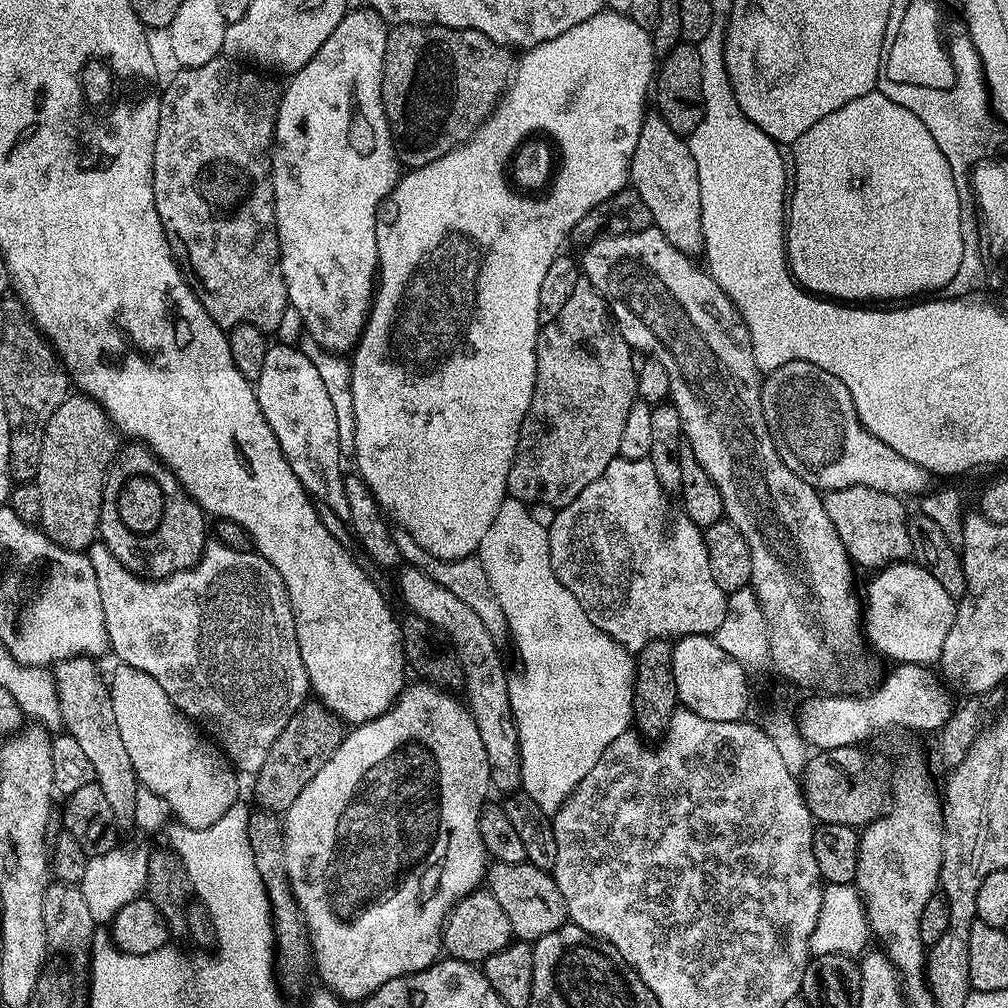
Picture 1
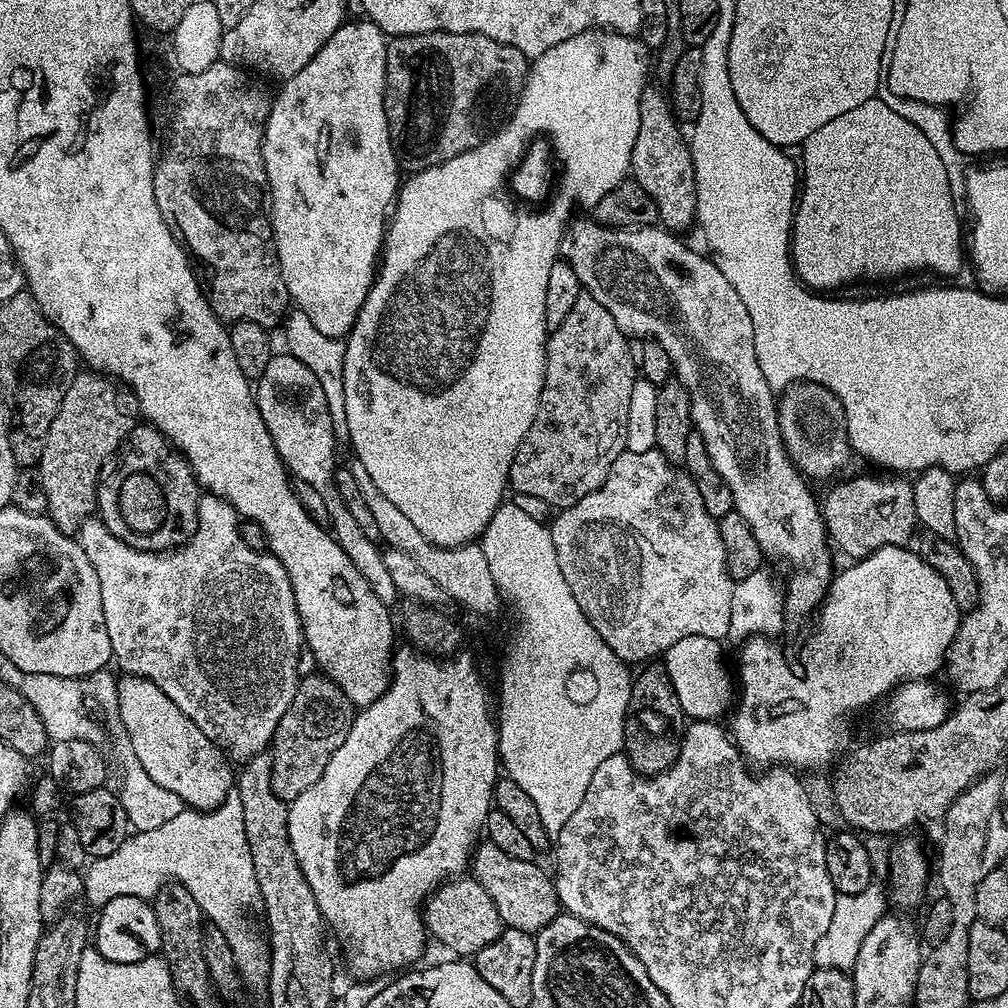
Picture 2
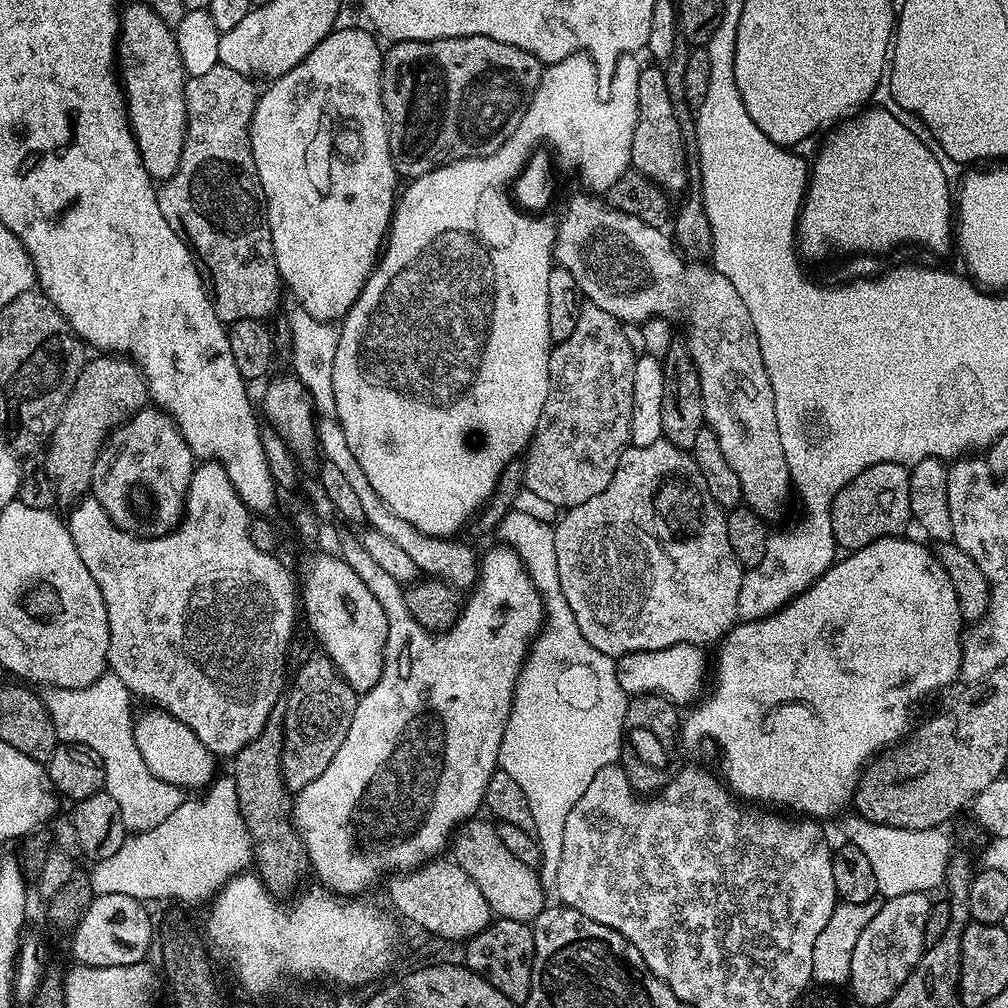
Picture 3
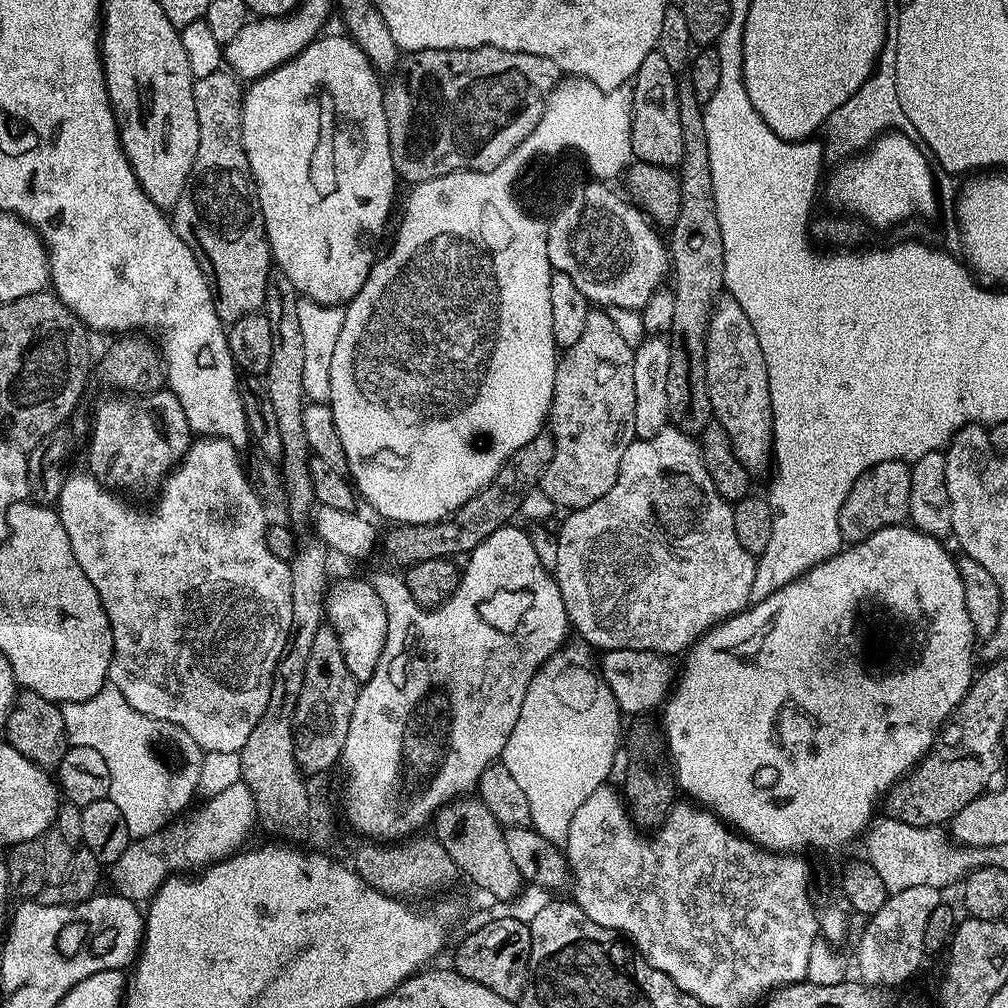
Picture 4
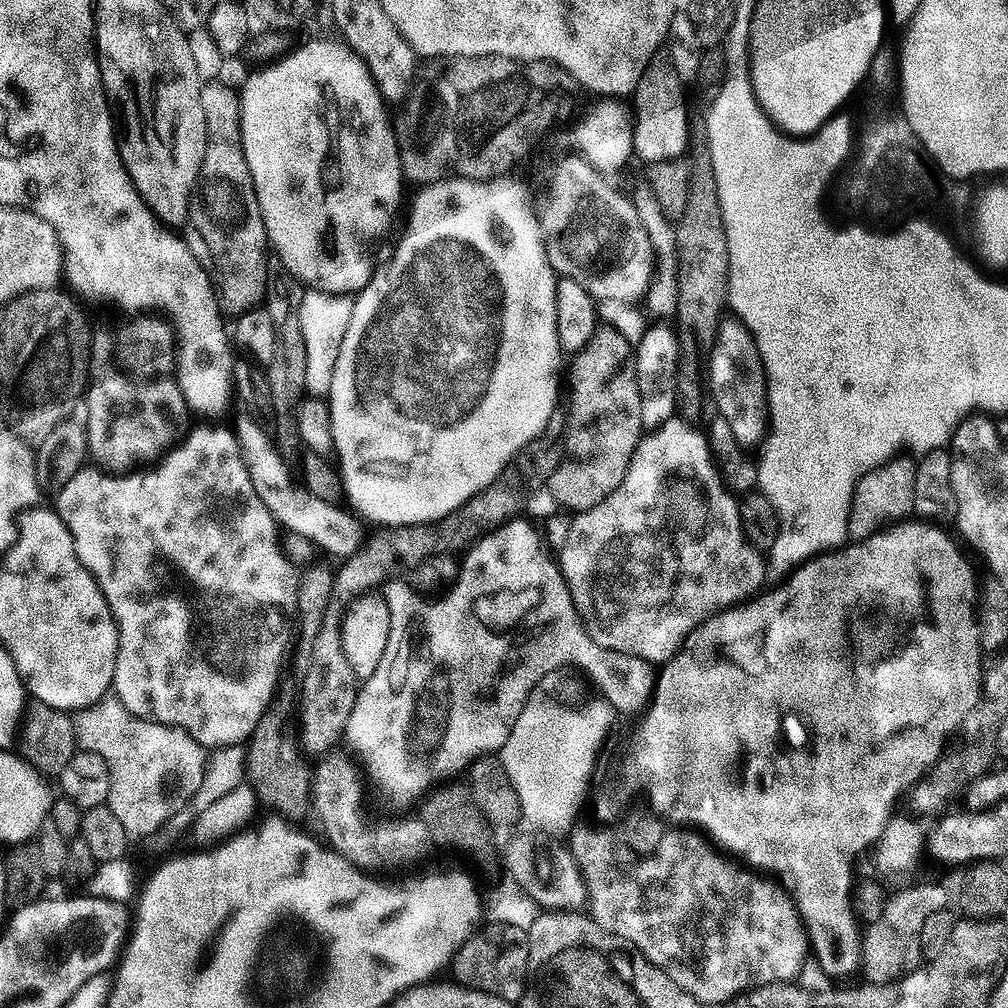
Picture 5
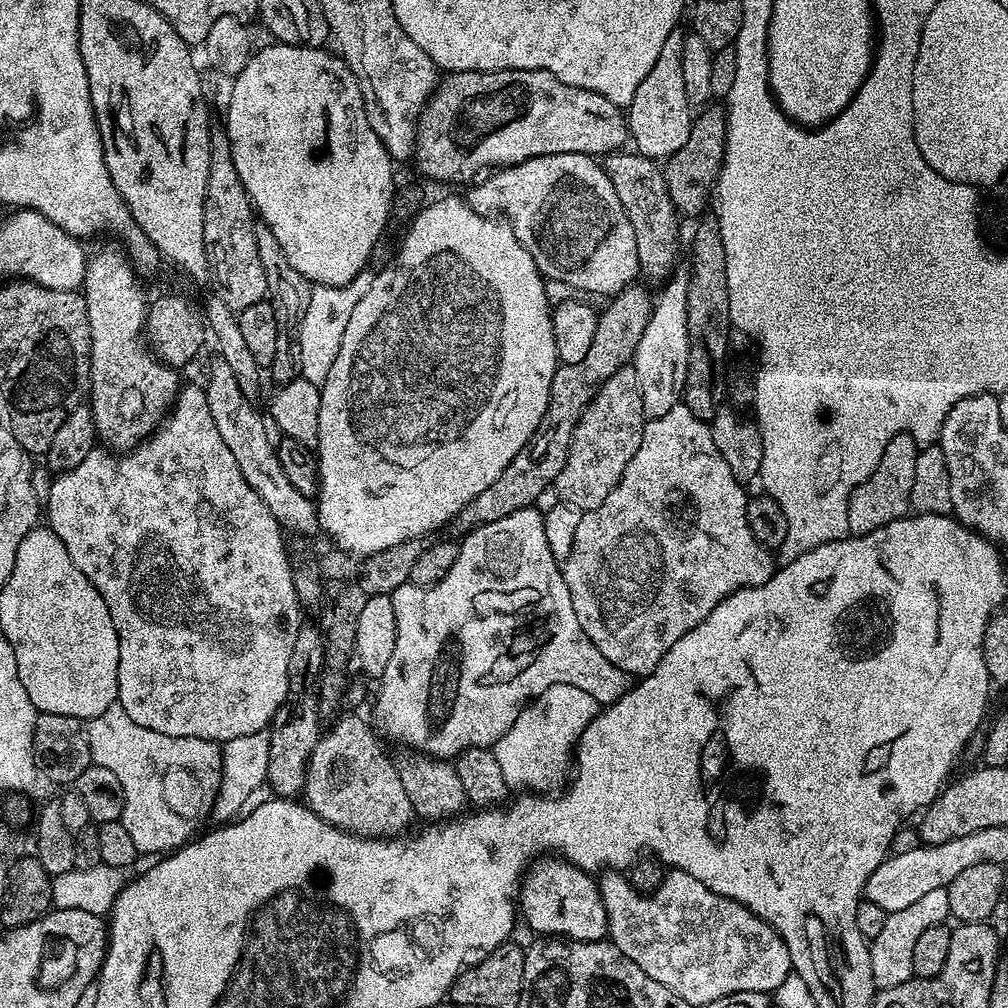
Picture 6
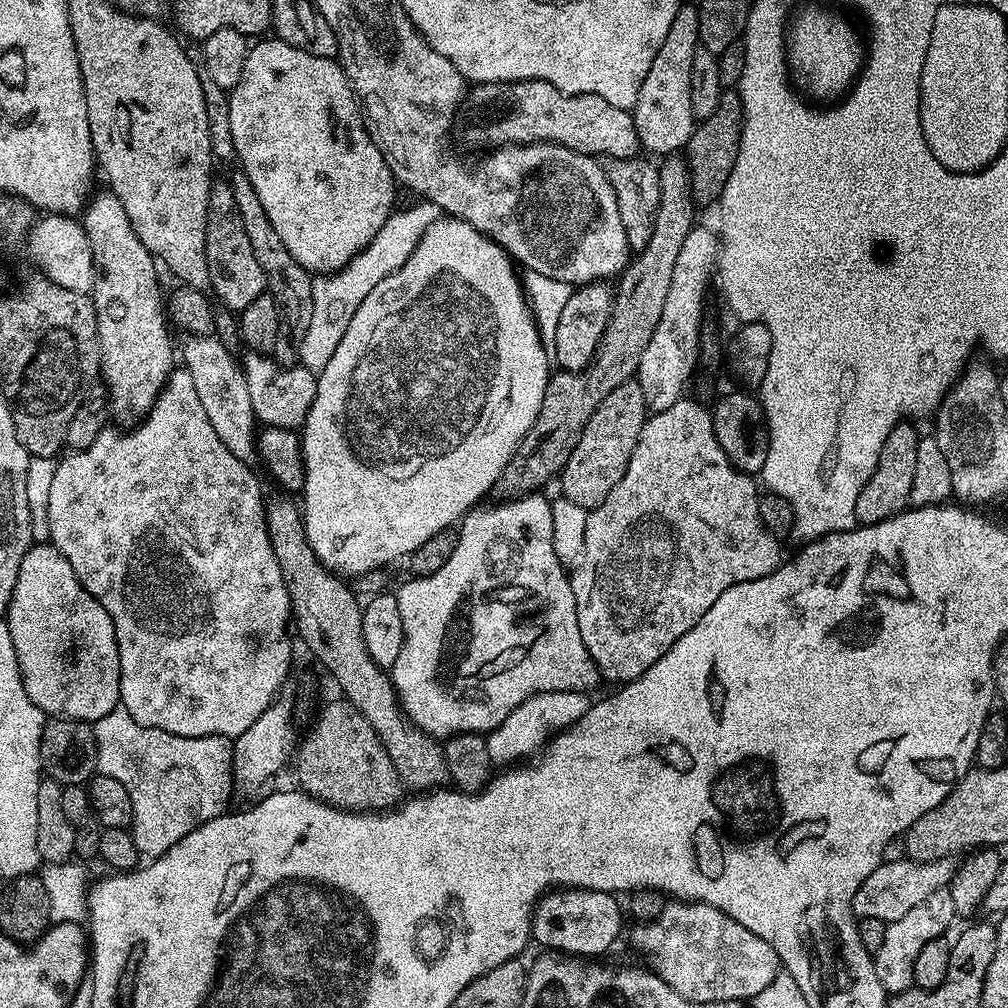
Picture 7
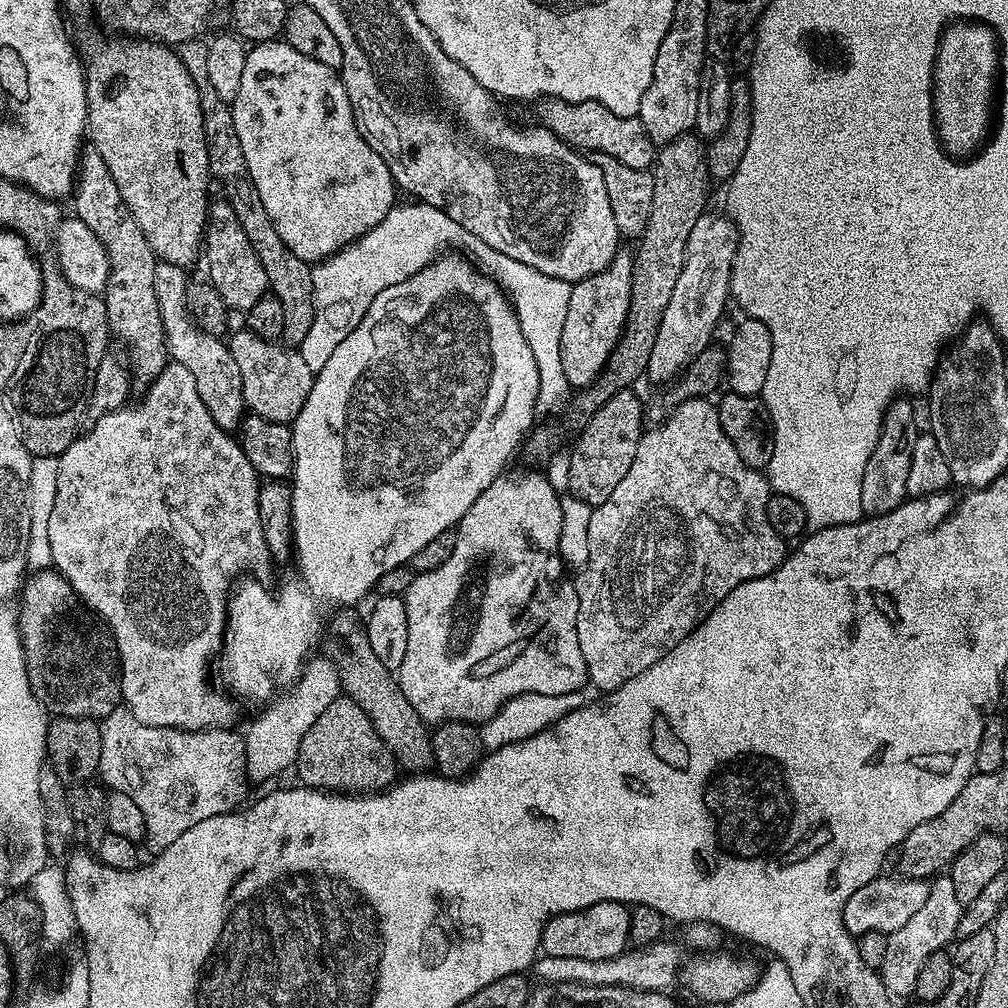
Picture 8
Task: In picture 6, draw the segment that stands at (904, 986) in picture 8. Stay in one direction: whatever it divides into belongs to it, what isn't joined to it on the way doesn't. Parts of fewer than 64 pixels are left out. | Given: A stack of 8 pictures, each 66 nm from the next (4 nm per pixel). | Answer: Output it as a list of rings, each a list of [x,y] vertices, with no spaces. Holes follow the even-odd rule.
[[[947,888],[930,890],[930,894],[918,898],[918,902],[913,902],[904,910],[888,913],[878,938],[870,942],[870,970],[874,974],[877,989],[902,986],[902,982],[913,979],[914,946],[922,930],[930,930],[930,926],[945,923],[949,916]]]

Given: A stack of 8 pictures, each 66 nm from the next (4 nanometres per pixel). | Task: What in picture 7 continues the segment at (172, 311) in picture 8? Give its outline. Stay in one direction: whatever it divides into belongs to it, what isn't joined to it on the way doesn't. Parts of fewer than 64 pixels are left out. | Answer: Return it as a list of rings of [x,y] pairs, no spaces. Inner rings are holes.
[[[192,334],[184,344],[183,367],[187,368],[190,378],[194,378],[194,390],[198,390],[198,399],[202,402],[202,410],[206,410],[206,418],[210,418],[210,426],[214,426],[214,434],[222,438],[222,446],[234,454],[234,458],[245,462],[257,459],[256,438],[258,435],[258,421],[254,414],[254,406],[250,406],[250,389],[246,386],[243,367],[238,363],[233,351],[226,347],[219,338],[208,334]]]

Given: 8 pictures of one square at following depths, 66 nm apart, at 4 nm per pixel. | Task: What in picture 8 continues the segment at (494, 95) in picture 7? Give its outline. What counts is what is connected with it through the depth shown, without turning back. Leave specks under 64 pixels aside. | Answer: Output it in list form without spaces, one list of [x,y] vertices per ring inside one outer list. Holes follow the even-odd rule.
[[[544,98],[539,104],[539,123],[551,130],[569,148],[583,150],[588,154],[605,152],[610,154],[610,158],[618,158],[622,166],[634,166],[634,170],[651,169],[655,165],[658,146],[650,134],[646,134],[646,126],[642,126],[639,116],[619,116],[598,102],[570,104],[565,100]]]

